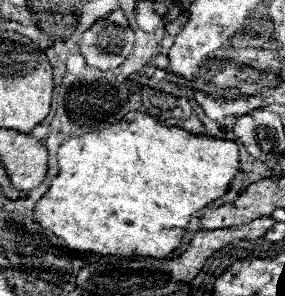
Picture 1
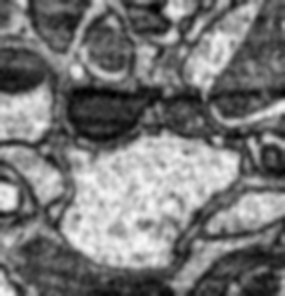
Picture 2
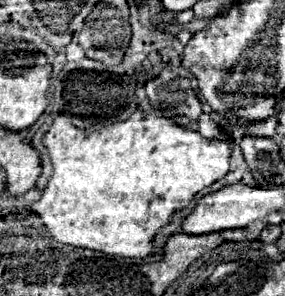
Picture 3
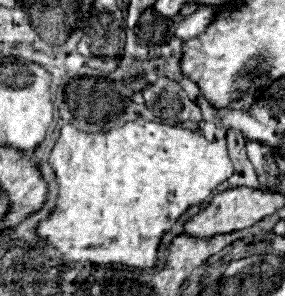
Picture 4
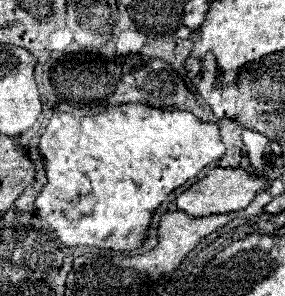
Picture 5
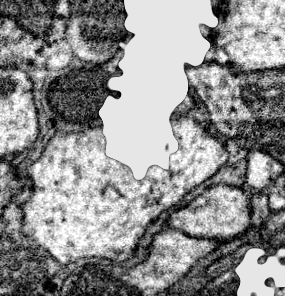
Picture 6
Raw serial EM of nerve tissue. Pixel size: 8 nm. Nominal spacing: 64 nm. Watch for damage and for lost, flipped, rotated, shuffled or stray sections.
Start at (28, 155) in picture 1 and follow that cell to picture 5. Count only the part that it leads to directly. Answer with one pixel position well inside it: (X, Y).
(11, 165)

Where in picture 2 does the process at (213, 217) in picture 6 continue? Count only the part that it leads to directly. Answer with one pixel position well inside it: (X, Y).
(255, 209)

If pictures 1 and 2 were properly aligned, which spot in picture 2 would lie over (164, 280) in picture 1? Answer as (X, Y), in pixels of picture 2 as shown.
(172, 295)

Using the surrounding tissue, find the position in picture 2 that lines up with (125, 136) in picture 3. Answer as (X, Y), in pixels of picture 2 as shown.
(132, 148)

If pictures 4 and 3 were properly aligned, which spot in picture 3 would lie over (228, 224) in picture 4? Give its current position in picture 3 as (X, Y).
(214, 222)

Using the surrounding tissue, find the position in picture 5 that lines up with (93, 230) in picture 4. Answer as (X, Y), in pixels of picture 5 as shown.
(90, 214)

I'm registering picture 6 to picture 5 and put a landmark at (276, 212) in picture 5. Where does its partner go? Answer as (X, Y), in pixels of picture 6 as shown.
(281, 236)

